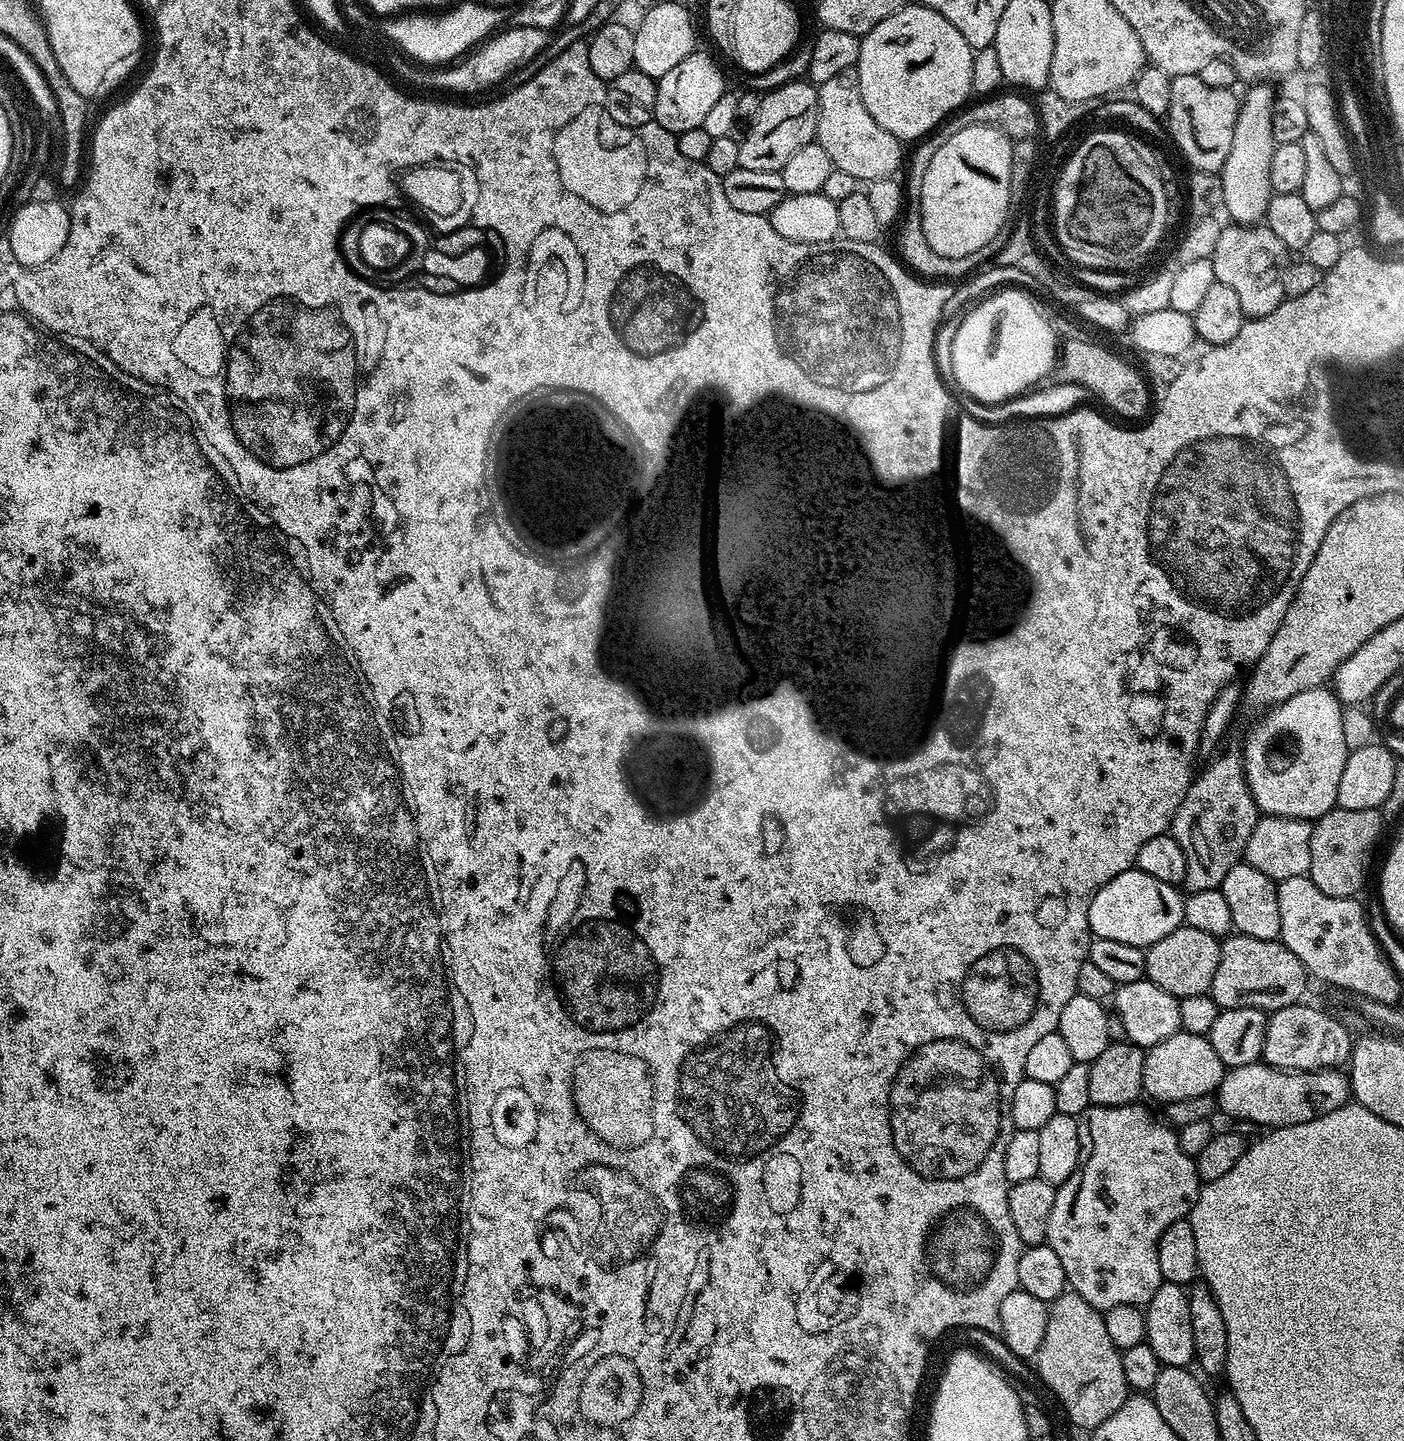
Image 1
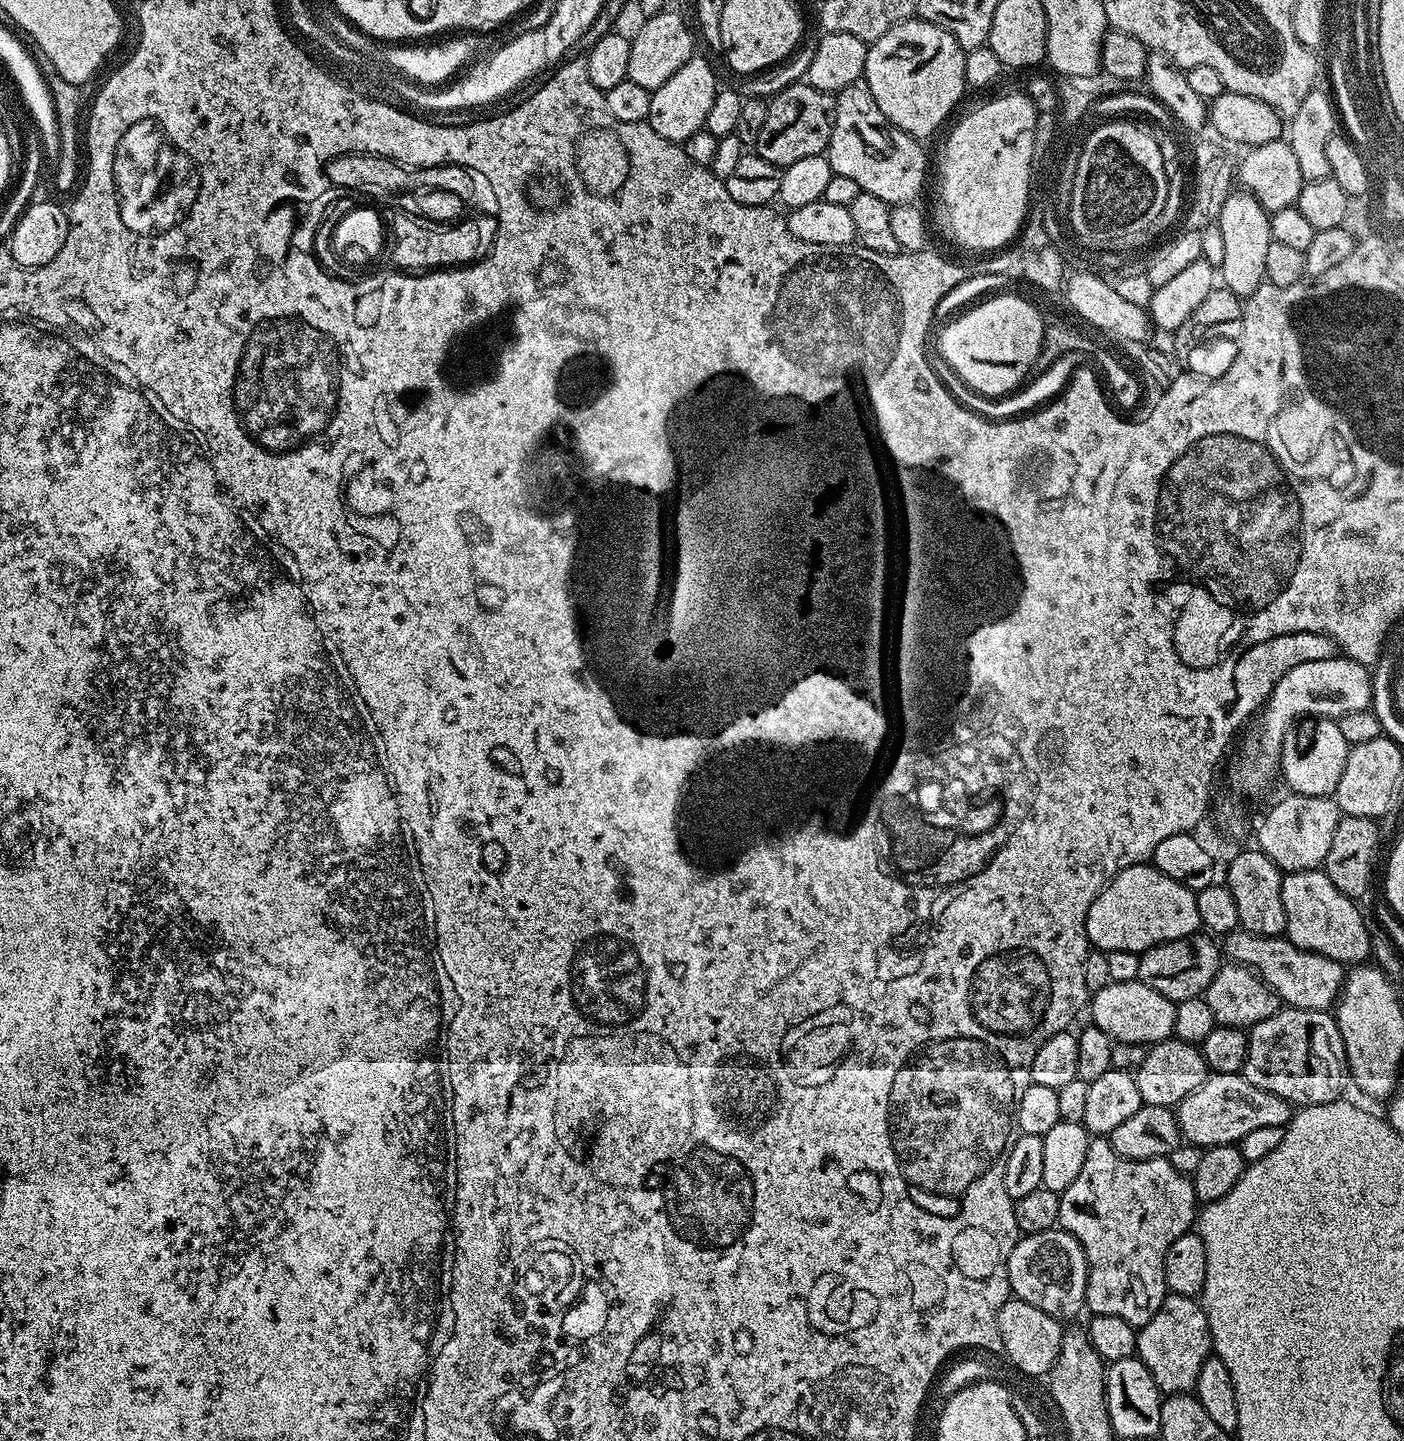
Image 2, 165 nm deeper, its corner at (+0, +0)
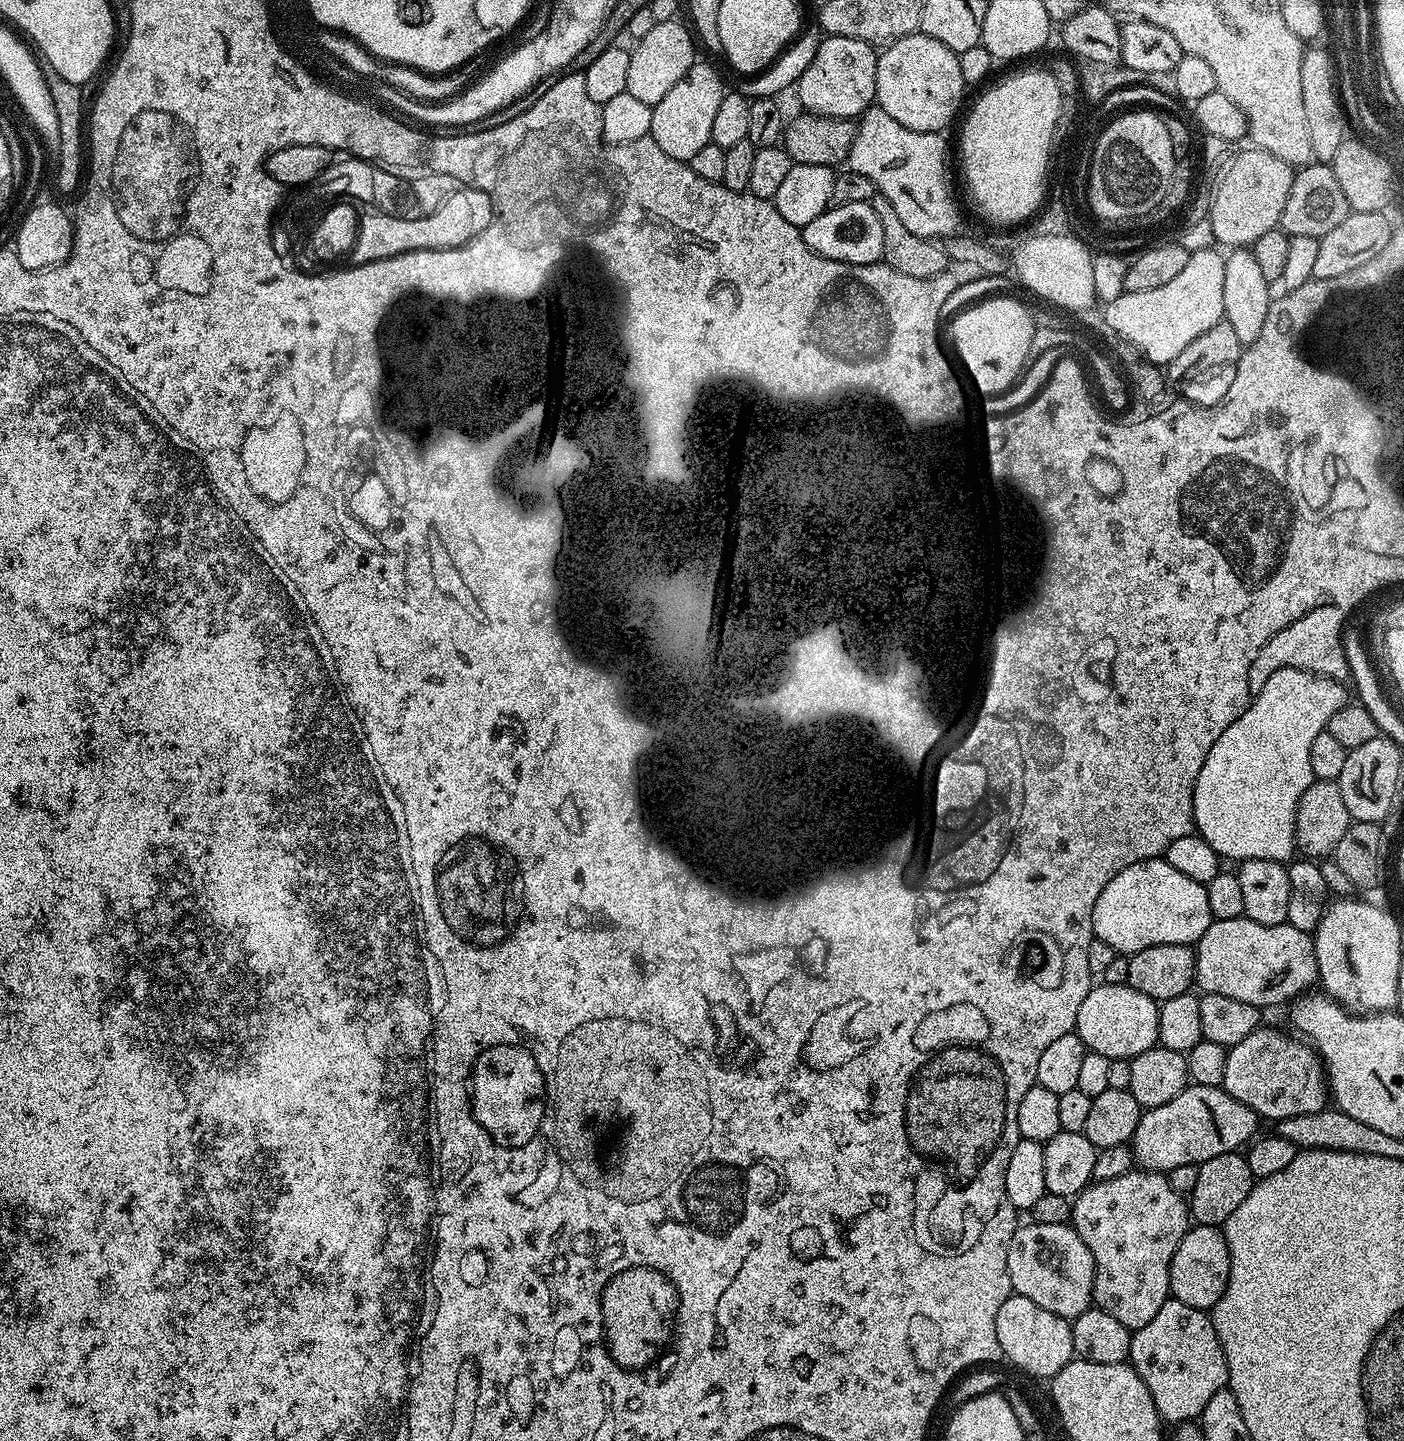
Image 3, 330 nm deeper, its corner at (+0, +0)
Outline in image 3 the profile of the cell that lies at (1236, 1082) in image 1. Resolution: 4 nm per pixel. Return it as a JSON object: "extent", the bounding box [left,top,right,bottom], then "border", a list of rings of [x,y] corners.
{"extent":[1130,1083,1257,1174],"border":[[[1189,1083],[1188,1087],[1182,1090],[1182,1094],[1178,1094],[1178,1098],[1170,1098],[1170,1102],[1162,1102],[1162,1106],[1147,1109],[1141,1115],[1138,1130],[1134,1130],[1130,1141],[1132,1159],[1141,1169],[1165,1174],[1174,1170],[1174,1166],[1198,1166],[1210,1158],[1218,1158],[1218,1154],[1240,1152],[1257,1135],[1256,1123],[1256,1112],[1250,1110],[1250,1106],[1242,1106],[1238,1098],[1230,1098],[1223,1086],[1215,1088]]]}

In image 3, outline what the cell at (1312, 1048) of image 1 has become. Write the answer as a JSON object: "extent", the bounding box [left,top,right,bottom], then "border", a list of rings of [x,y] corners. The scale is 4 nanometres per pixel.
{"extent":[1222,1026,1330,1122],"border":[[[1261,1026],[1228,1049],[1226,1078],[1222,1086],[1230,1098],[1238,1098],[1242,1106],[1250,1106],[1257,1117],[1264,1119],[1265,1116],[1269,1122],[1321,1112],[1330,1100],[1328,1078],[1320,1053],[1311,1043],[1292,1036],[1276,1028]]]}

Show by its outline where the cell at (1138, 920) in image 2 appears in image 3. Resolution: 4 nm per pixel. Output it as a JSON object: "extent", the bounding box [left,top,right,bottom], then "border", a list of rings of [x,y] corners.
{"extent":[1092,859,1213,954],"border":[[[1166,859],[1137,860],[1122,869],[1104,887],[1102,894],[1098,894],[1098,902],[1094,902],[1092,911],[1092,935],[1095,939],[1112,946],[1117,954],[1131,954],[1159,944],[1192,946],[1202,938],[1202,934],[1206,934],[1213,919],[1205,885],[1194,882],[1194,878],[1186,878],[1186,874],[1174,870],[1174,866],[1170,866]]]}

